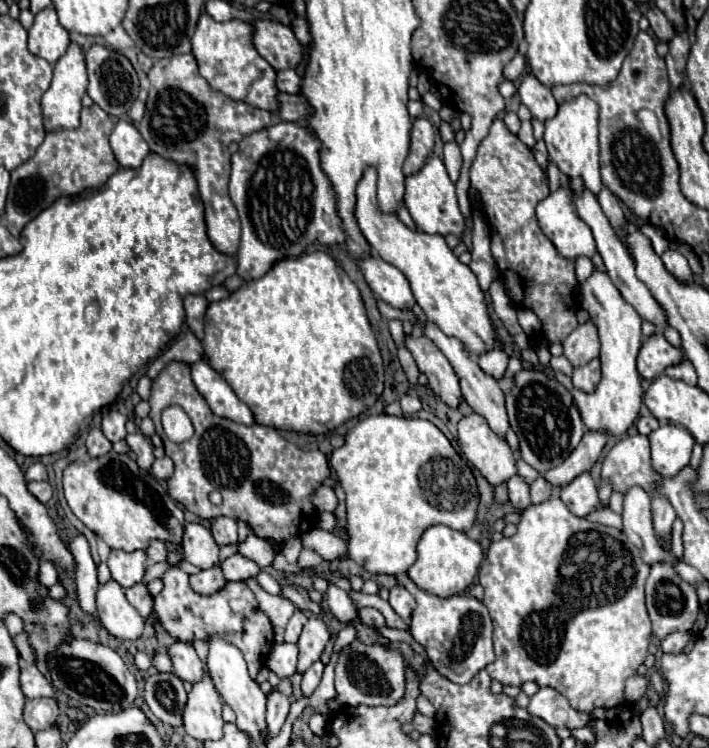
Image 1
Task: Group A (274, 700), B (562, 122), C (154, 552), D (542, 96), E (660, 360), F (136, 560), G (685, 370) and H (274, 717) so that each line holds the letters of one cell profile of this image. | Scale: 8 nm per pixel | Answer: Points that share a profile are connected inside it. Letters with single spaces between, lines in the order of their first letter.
A H
B
C
D
E
F
G

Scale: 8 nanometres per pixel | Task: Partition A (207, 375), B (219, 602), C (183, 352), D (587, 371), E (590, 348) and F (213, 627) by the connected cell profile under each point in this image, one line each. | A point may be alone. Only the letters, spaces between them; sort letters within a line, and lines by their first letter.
A
B F
C
D
E

